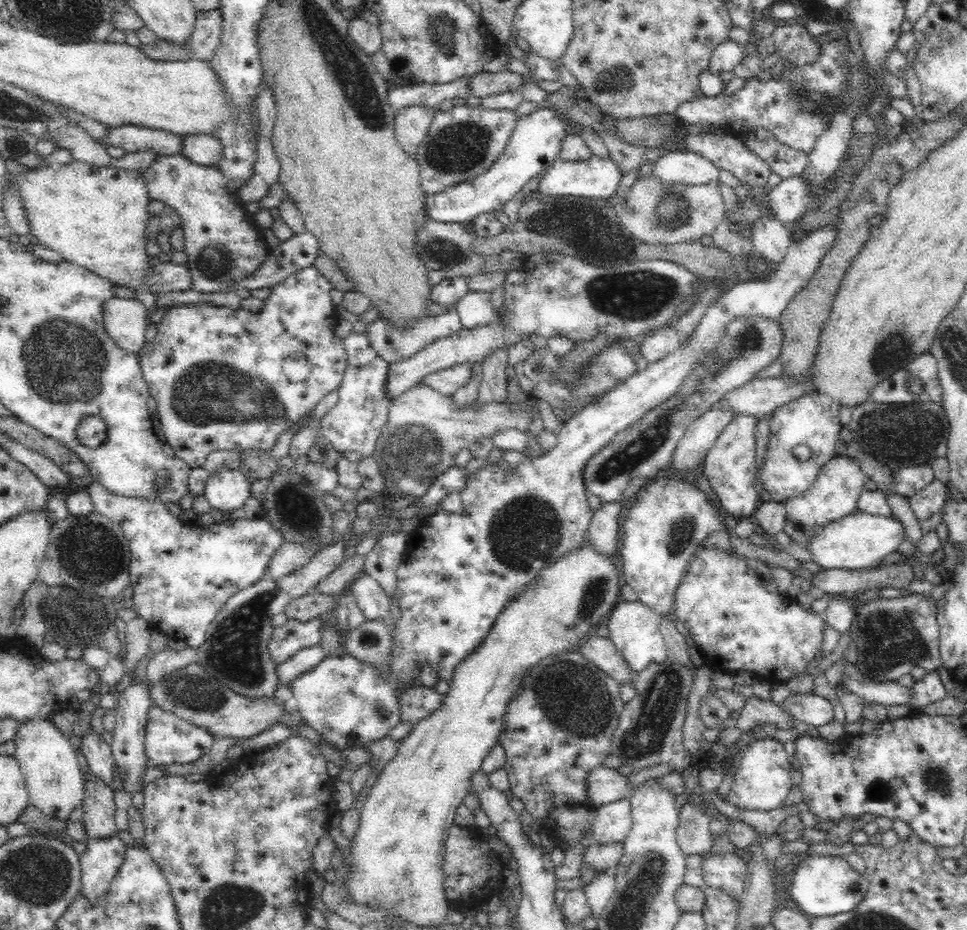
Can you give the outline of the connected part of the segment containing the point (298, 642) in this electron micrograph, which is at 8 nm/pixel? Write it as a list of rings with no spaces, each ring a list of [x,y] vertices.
[[[318,617],[304,622],[288,619],[282,626],[274,627],[268,642],[272,660],[279,665],[306,646],[318,648],[321,629],[322,623]]]

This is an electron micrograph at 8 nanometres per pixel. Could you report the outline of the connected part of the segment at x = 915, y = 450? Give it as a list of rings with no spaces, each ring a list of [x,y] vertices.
[[[916,399],[906,404],[880,404],[872,400],[851,408],[848,429],[854,434],[854,443],[878,463],[896,472],[900,468],[929,465],[934,458],[946,458],[950,425],[940,404]]]

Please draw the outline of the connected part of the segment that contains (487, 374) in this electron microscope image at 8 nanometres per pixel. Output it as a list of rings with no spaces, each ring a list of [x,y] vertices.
[[[504,347],[495,349],[485,360],[482,384],[478,403],[508,401],[508,379],[505,370],[508,367],[508,351]]]

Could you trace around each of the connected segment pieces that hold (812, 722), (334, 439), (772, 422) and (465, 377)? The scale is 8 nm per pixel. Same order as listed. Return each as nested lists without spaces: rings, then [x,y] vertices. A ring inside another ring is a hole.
[[[790,693],[780,706],[794,720],[800,720],[808,726],[819,727],[830,722],[834,716],[832,704],[815,693]]]
[[[351,333],[342,339],[347,355],[347,366],[339,387],[338,403],[320,422],[320,434],[340,452],[354,450],[371,457],[386,418],[391,400],[386,397],[386,379],[389,364],[370,347],[366,334]]]
[[[813,392],[784,404],[769,416],[770,438],[768,461],[763,472],[766,480],[763,486],[772,495],[772,501],[782,502],[800,496],[810,488],[820,470],[838,456],[835,448],[842,428],[839,421],[840,408],[841,405],[830,396]],[[800,444],[808,446],[811,450],[810,458],[804,462],[800,462],[792,451]]]
[[[462,364],[427,375],[419,381],[419,384],[429,386],[429,388],[440,392],[442,395],[451,397],[454,392],[465,386],[465,382],[470,380],[469,377],[472,374],[471,364]]]

